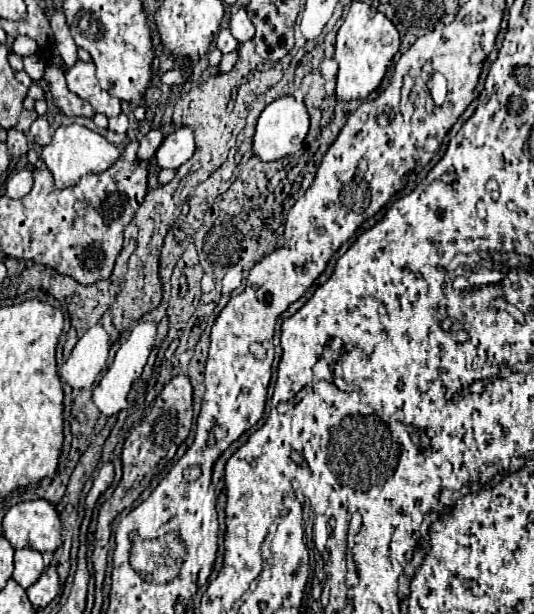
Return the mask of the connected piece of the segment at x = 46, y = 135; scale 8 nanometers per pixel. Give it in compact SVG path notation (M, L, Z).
M42 116L38 120L34 120L34 124L30 126L30 138L34 144L40 144L40 146L46 146L52 140L52 132L54 130L50 128L48 120Z

